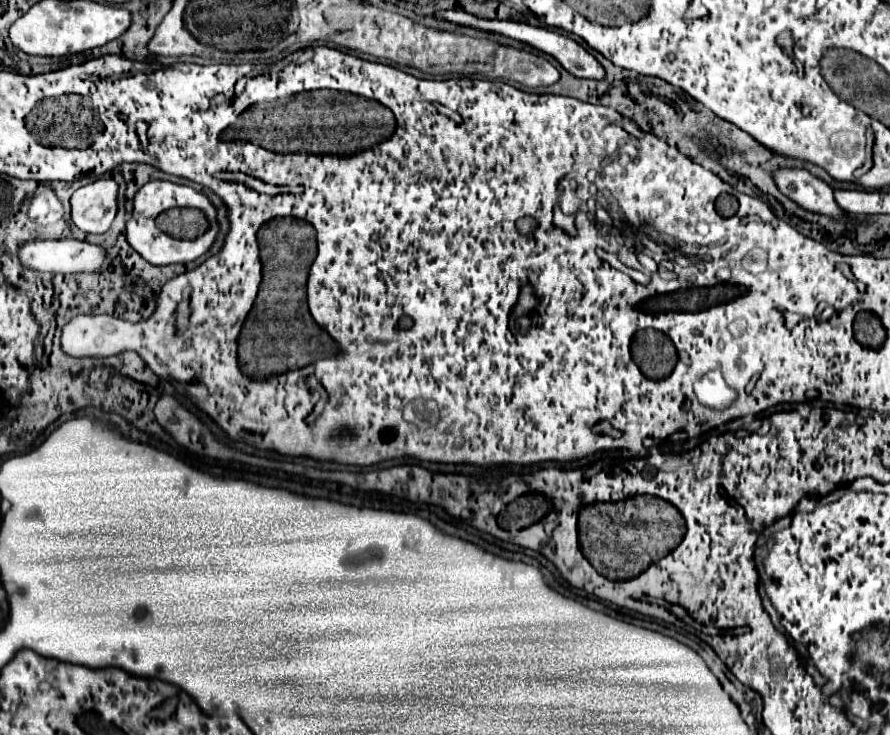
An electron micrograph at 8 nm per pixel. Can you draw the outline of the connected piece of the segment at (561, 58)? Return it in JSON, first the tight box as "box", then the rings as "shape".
{"box":[437,10,605,80],"shape":[[[447,10],[447,12],[439,12],[437,14],[439,18],[445,18],[445,20],[451,20],[451,22],[457,22],[457,24],[465,24],[465,26],[473,26],[473,28],[481,28],[481,30],[489,30],[489,32],[497,32],[497,34],[503,34],[503,36],[509,36],[509,38],[515,38],[519,42],[527,42],[529,46],[553,56],[569,74],[577,76],[577,78],[593,78],[593,80],[603,80],[605,78],[605,68],[597,62],[597,58],[593,54],[589,54],[581,44],[577,44],[573,38],[569,36],[563,36],[563,34],[557,34],[553,30],[547,30],[547,28],[535,28],[535,26],[529,26],[525,22],[513,22],[513,20],[481,20],[481,18],[475,18],[467,12],[461,12],[461,10]]]}

